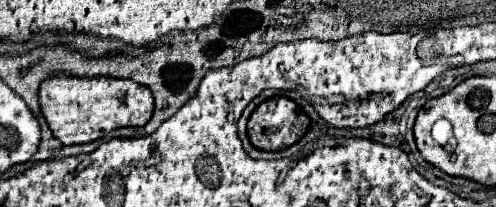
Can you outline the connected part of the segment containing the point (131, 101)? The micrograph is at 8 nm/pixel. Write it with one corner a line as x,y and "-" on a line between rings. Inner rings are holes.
57,75
41,83
39,101
53,135
63,145
91,143
105,137
113,129
121,129
121,127
143,127
153,115
151,91
145,85
139,85
129,79
123,81
111,77
77,79
77,77

